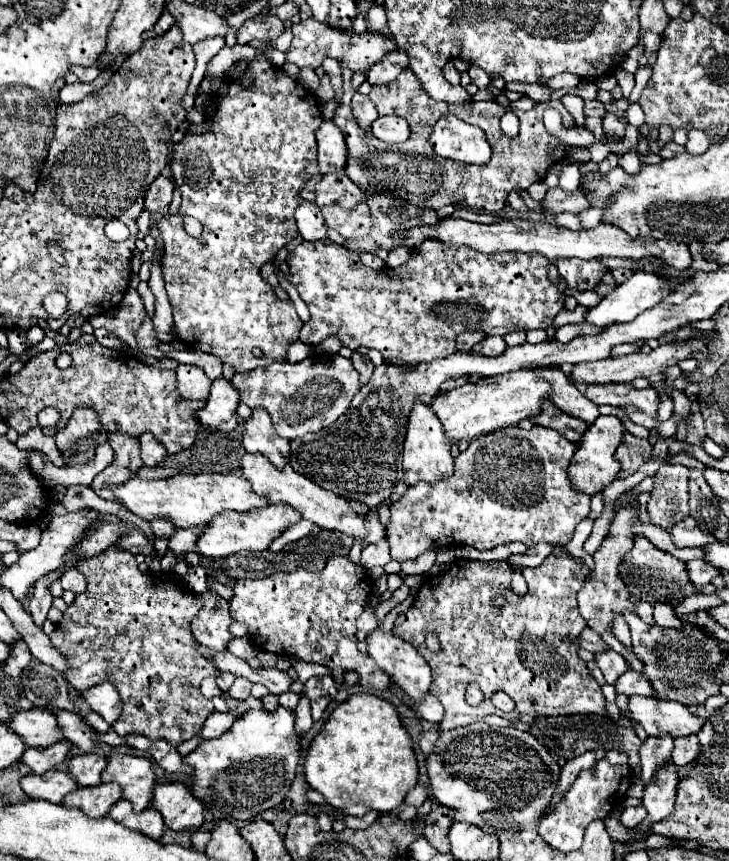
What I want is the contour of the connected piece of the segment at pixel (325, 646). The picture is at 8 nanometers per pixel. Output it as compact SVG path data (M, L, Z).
M332 557L332 561L328 561L326 567L318 573L308 573L304 569L298 569L294 573L274 573L260 581L238 579L234 585L234 597L230 599L230 613L236 621L244 621L248 625L254 645L260 649L266 649L278 655L298 657L308 663L326 665L332 669L338 685L342 685L342 673L348 669L354 669L360 673L362 687L386 689L390 683L390 677L386 673L380 673L372 657L360 653L356 647L356 619L364 611L370 591L372 591L370 577L368 577L368 571L362 569L362 565L354 565L348 557Z

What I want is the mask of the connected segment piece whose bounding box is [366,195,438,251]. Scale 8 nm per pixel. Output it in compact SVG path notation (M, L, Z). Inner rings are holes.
M366 195L368 207L372 209L374 217L374 227L372 227L372 239L382 247L382 249L396 249L404 233L414 227L432 227L436 225L438 217L436 211L424 209L424 207L414 207L410 203L386 197L386 195Z

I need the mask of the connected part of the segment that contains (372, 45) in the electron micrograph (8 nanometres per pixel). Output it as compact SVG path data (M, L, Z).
M314 17L308 21L300 21L298 25L292 25L292 45L286 51L286 61L294 63L298 67L310 67L316 69L322 65L324 57L334 57L334 59L342 59L346 63L346 67L350 67L352 71L364 71L368 73L370 65L380 61L384 57L386 51L396 49L396 43L392 37L384 37L380 33L366 33L366 35L356 35L356 33L342 33L340 29L332 29L326 23L316 21Z

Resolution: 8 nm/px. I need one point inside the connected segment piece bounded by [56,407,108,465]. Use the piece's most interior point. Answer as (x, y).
(83, 425)

